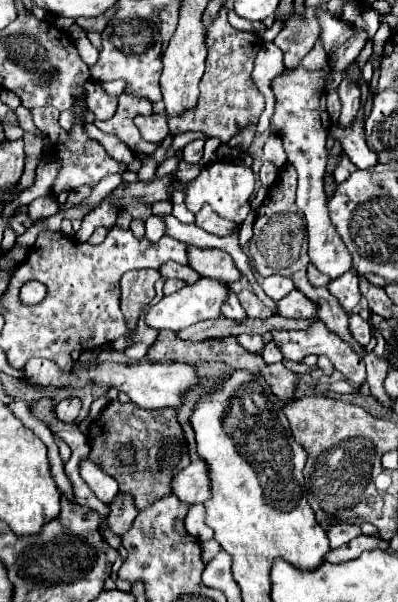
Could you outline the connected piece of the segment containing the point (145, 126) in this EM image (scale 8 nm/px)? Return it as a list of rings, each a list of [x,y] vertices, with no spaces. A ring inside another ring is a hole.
[[[156,114],[136,116],[134,124],[138,126],[138,130],[146,142],[162,142],[170,134],[166,116],[156,116]]]

